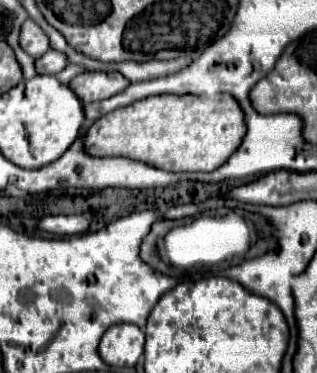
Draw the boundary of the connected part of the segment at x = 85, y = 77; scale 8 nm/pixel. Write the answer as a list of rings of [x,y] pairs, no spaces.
[[[82,72],[70,80],[72,92],[84,102],[98,102],[122,92],[130,82],[120,72]]]

